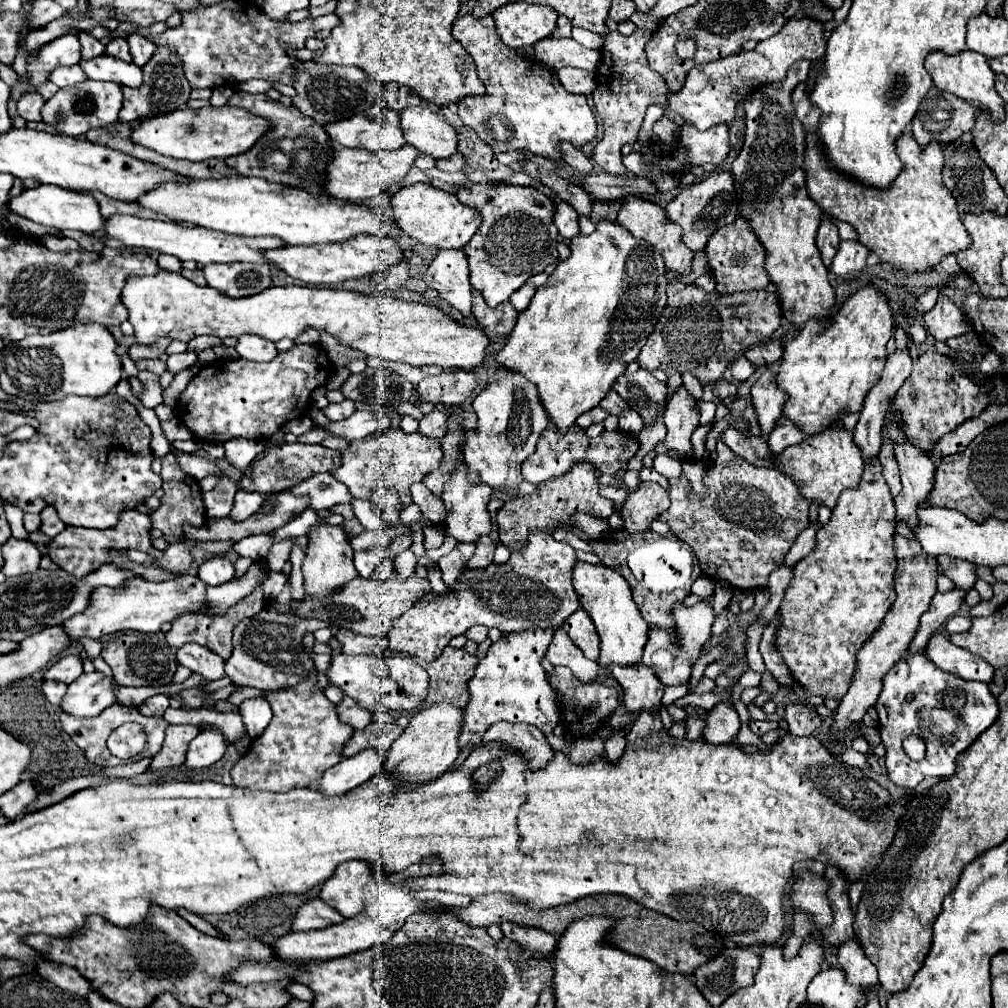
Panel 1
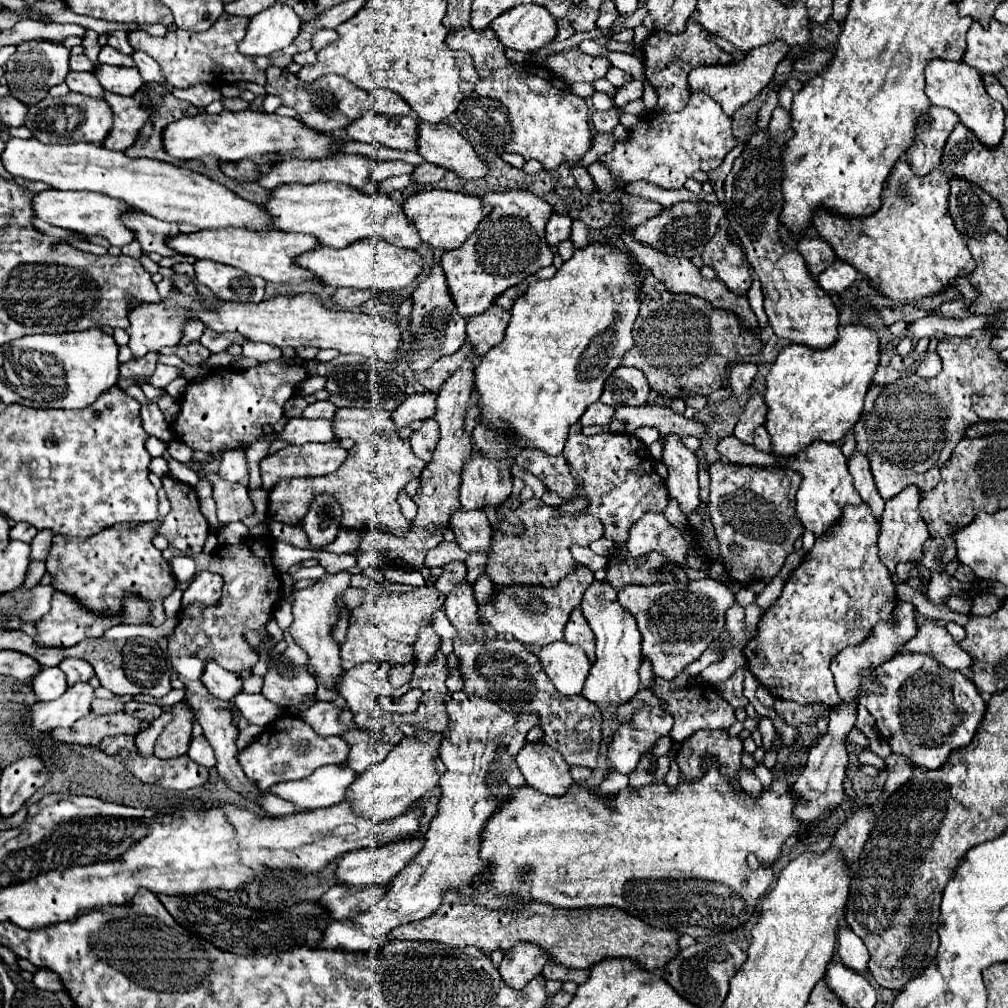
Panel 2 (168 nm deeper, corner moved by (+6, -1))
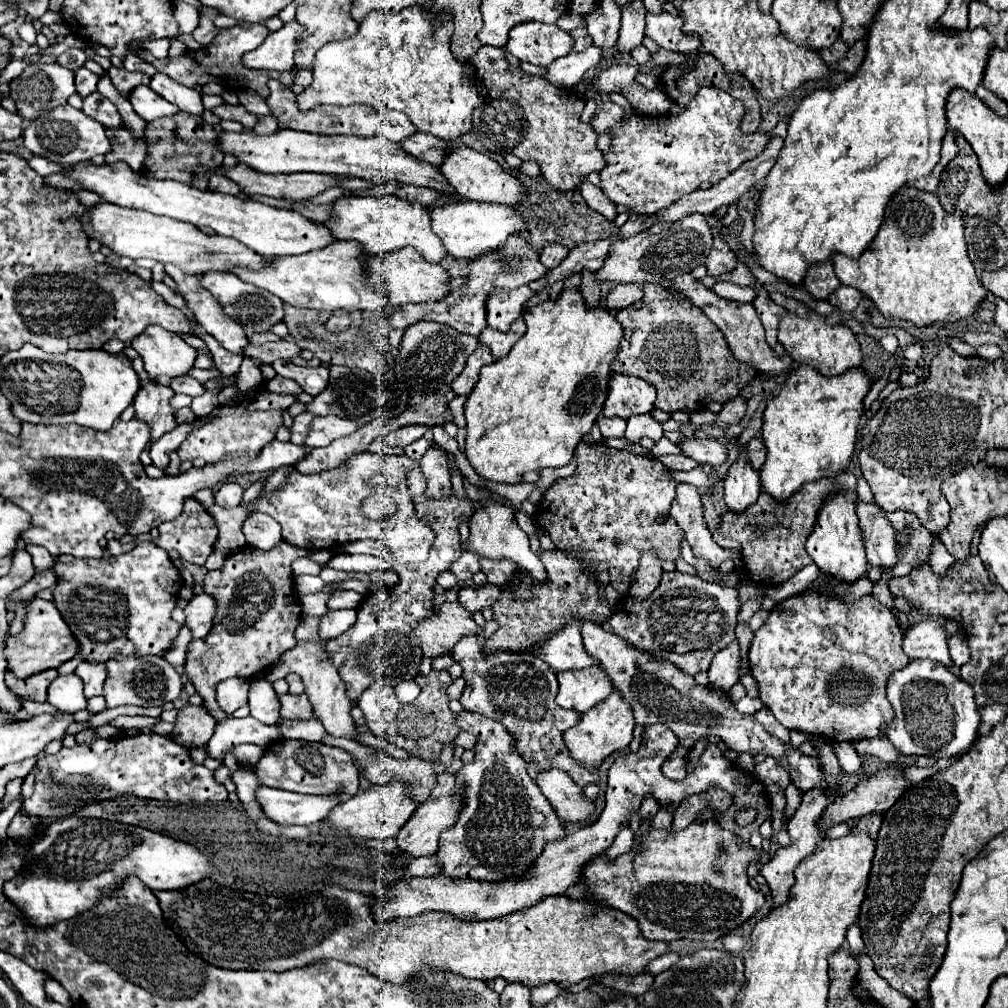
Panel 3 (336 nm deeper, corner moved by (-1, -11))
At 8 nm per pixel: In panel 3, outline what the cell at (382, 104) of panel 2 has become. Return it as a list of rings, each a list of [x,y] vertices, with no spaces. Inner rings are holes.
[[[390,110],[382,116],[382,122],[380,122],[376,134],[384,136],[392,142],[400,142],[406,136],[412,136],[414,132],[416,132],[416,128],[414,128],[414,124],[410,124],[410,118],[404,112]]]

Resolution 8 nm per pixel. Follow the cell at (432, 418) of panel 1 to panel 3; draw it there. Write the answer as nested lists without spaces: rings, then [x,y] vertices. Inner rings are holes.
[[[430,446],[426,454],[420,458],[420,466],[428,482],[426,494],[430,498],[442,498],[452,492],[450,472],[448,472],[448,452],[444,448]]]

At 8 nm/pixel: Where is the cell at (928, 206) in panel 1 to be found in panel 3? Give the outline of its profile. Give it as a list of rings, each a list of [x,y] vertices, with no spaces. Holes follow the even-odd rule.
[[[910,186],[892,196],[880,232],[860,258],[834,254],[832,262],[840,282],[858,288],[886,318],[912,320],[916,326],[972,316],[988,294],[968,258],[962,212],[950,214],[942,208],[938,194]]]

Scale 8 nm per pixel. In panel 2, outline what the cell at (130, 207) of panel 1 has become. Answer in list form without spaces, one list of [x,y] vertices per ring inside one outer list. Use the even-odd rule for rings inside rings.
[[[135,212],[135,214],[127,214],[123,218],[131,228],[135,228],[137,234],[137,242],[141,244],[141,248],[145,252],[157,252],[159,256],[169,256],[177,262],[189,262],[193,264],[197,258],[193,256],[185,256],[185,254],[175,254],[173,248],[167,248],[167,238],[177,236],[177,224],[169,224],[163,220],[157,220],[149,214],[143,212]]]

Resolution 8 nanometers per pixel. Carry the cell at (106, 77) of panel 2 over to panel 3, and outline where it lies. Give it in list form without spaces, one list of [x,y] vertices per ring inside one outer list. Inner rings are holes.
[[[150,86],[134,88],[134,92],[130,92],[128,100],[134,106],[136,114],[140,118],[144,118],[146,122],[162,118],[162,116],[172,116],[178,112],[178,108],[174,104],[170,104],[168,100],[158,96]]]

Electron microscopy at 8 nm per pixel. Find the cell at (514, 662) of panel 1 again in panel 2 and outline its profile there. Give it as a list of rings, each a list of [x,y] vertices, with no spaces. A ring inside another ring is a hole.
[[[461,692],[447,694],[445,710],[449,724],[443,732],[439,758],[447,770],[439,778],[439,810],[431,820],[423,850],[391,880],[385,898],[371,910],[351,920],[331,922],[319,942],[319,948],[365,952],[371,946],[377,946],[379,940],[393,928],[435,914],[445,892],[469,886],[473,876],[487,866],[487,862],[479,856],[485,824],[499,810],[497,804],[507,802],[515,786],[527,786],[515,756],[525,746],[527,732],[539,720],[535,714],[503,714],[503,710],[493,702]]]

